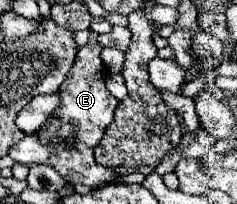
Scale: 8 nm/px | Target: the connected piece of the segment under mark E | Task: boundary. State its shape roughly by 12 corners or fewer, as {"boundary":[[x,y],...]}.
{"boundary":[[96,32],[78,50],[52,122],[48,164],[90,188],[122,176],[92,160],[118,100]]}

